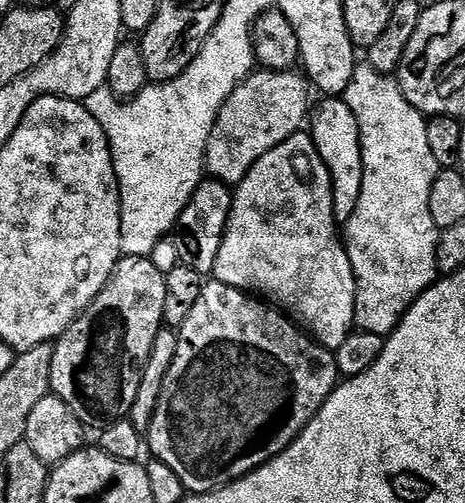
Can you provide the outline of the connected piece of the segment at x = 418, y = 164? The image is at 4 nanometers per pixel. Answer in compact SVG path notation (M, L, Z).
M361 62L356 65L353 78L349 82L349 87L346 88L346 92L343 95L343 99L351 108L355 118L357 120L358 127L360 129L360 142L362 146L362 160L364 168L364 176L362 180L361 194L359 196L359 202L357 202L357 208L355 208L354 215L351 216L351 220L345 225L343 232L344 243L347 248L347 253L350 256L350 264L354 269L356 278L356 323L360 329L373 332L375 335L381 335L384 338L388 337L392 331L399 326L402 317L410 310L413 302L420 297L432 285L432 283L438 281L439 271L436 264L436 248L439 244L440 230L433 220L432 213L429 209L429 196L431 195L433 182L441 169L439 161L433 156L433 152L430 151L429 138L426 117L420 113L419 110L409 105L405 100L403 90L400 89L398 81L390 75L378 73L370 63Z

